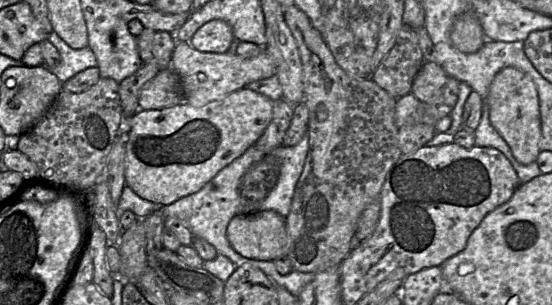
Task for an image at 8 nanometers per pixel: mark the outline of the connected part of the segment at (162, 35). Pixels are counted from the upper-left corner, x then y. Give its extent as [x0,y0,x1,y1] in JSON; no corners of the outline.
[137,28,175,70]

